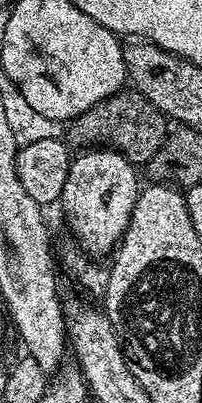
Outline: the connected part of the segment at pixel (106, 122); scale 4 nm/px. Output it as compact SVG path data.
M123 89L112 98L97 103L92 109L69 120L64 131L64 139L74 149L89 149L95 145L105 145L119 151L130 163L148 165L164 145L167 134L166 116L157 111L139 91Z

